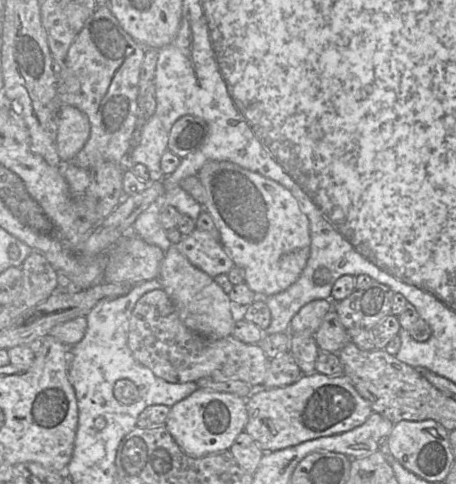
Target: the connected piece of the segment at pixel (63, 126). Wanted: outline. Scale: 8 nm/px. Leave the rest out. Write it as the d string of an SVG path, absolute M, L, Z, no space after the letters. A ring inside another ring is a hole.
M65 105L58 120L57 148L63 163L70 162L84 147L90 136L88 117L78 108Z

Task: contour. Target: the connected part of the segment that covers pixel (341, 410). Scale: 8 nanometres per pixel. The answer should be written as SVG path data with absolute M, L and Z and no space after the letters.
M318 372L303 374L288 386L260 391L247 398L246 408L248 421L244 431L254 439L263 452L277 451L308 440L352 430L362 425L373 412L370 403L357 392L347 376L327 376Z

